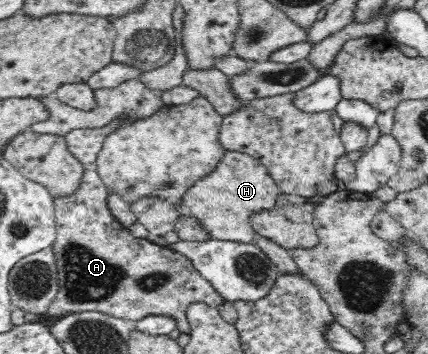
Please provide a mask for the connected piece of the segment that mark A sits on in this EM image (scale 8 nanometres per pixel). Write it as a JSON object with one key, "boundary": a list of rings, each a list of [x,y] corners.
{"boundary":[[[86,167],[80,190],[72,197],[54,198],[56,241],[52,248],[58,268],[60,287],[56,297],[48,306],[47,315],[60,317],[70,312],[97,311],[126,321],[138,321],[148,313],[165,315],[175,319],[176,329],[190,333],[190,324],[185,316],[190,302],[202,302],[216,308],[224,299],[206,281],[188,257],[150,239],[136,238],[110,214],[106,206],[106,191],[103,180],[93,167]]]}

